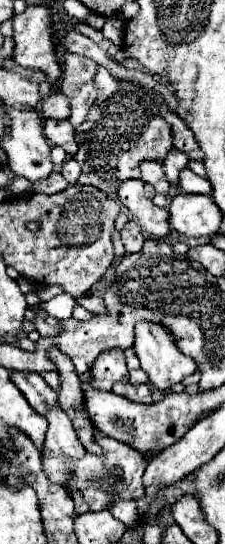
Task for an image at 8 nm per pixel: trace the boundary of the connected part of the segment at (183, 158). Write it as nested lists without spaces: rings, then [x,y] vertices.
[[[172,148],[166,156],[166,160],[162,162],[164,166],[164,172],[166,172],[166,178],[170,180],[170,184],[178,186],[178,180],[180,180],[180,172],[188,166],[188,154],[184,154],[182,150],[176,150]]]

